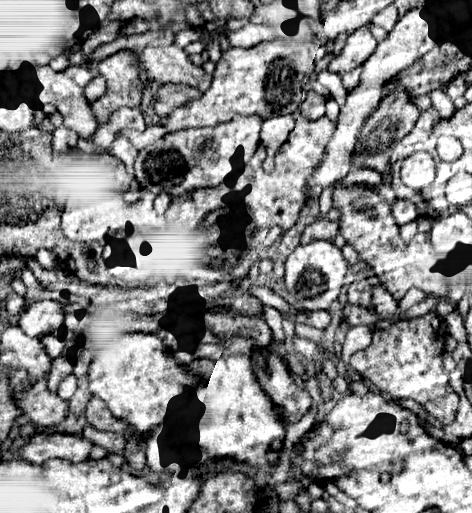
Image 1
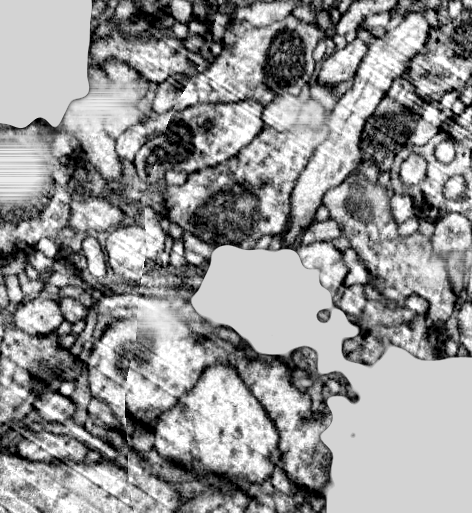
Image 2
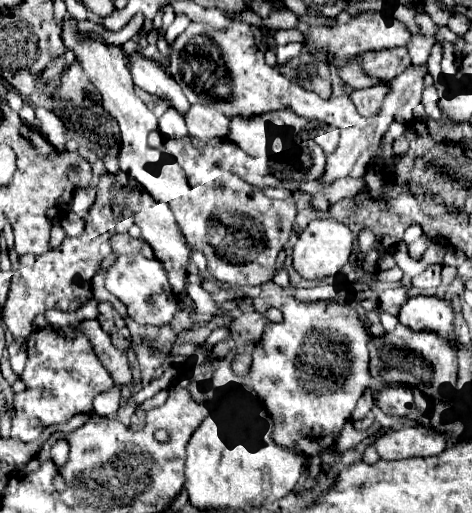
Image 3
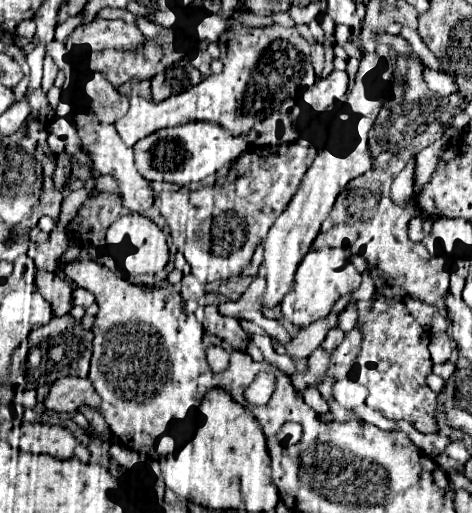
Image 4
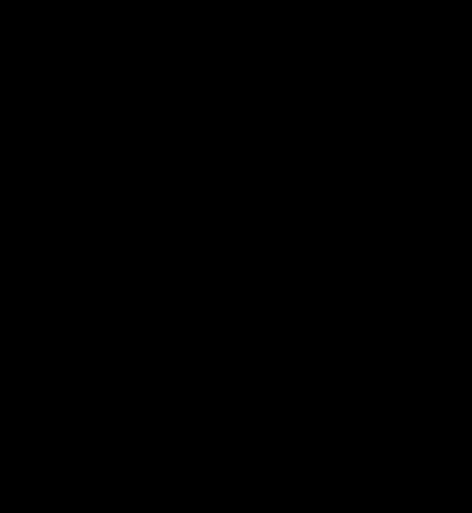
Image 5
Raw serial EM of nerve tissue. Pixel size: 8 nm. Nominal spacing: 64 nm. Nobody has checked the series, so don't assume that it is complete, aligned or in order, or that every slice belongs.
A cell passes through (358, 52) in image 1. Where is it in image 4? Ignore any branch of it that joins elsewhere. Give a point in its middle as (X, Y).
(328, 90)

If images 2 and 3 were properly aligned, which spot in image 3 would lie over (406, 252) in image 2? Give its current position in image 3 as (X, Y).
(54, 268)

